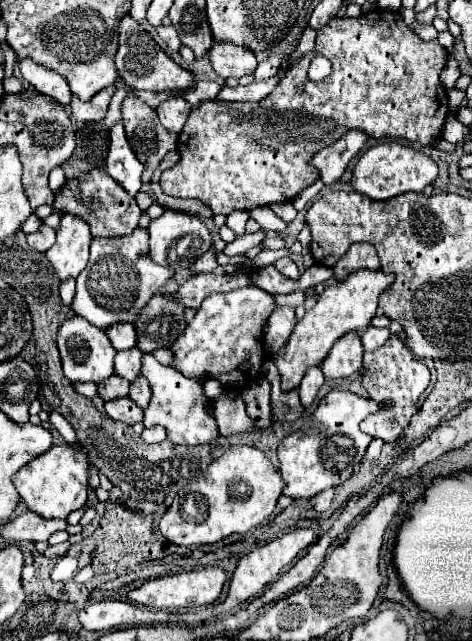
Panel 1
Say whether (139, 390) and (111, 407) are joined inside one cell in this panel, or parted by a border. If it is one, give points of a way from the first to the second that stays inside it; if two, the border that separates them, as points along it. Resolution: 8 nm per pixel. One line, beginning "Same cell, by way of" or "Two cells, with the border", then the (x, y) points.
Two cells, with the border (129, 395), (129, 398), (132, 398), (141, 408), (144, 408)

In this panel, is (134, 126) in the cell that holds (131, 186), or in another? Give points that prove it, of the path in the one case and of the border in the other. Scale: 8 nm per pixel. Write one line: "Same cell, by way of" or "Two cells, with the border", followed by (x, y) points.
Two cells, with the border (122, 121), (130, 149), (133, 150), (144, 166), (141, 178), (142, 184)

